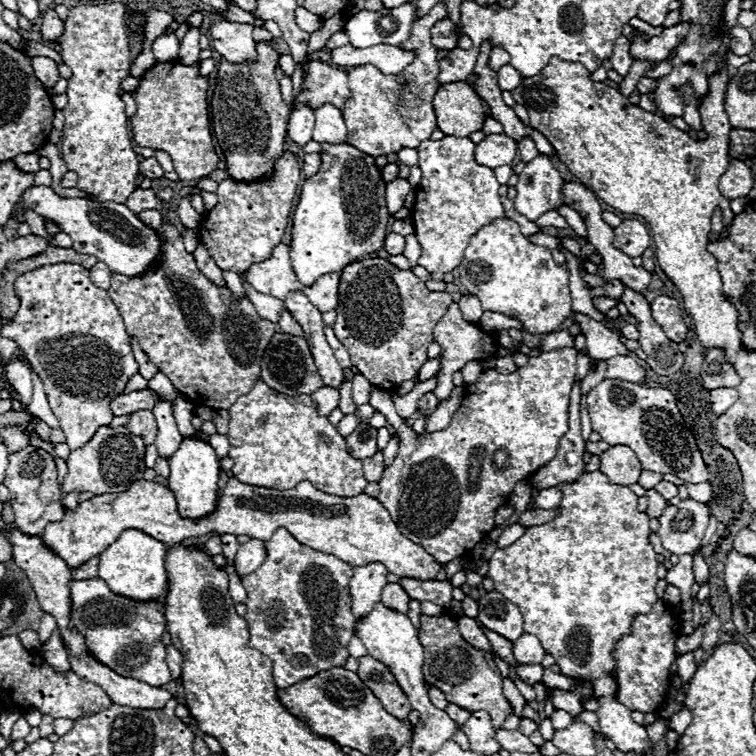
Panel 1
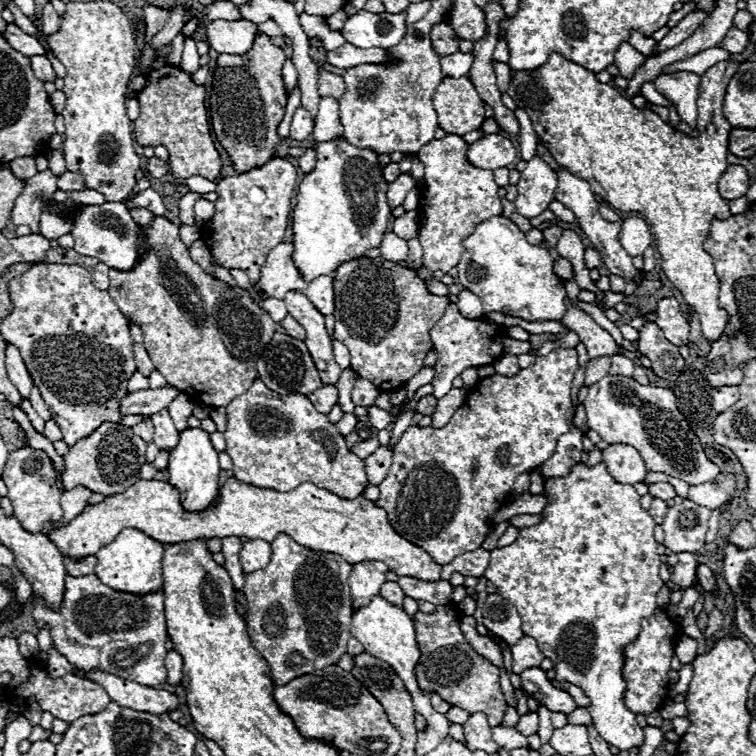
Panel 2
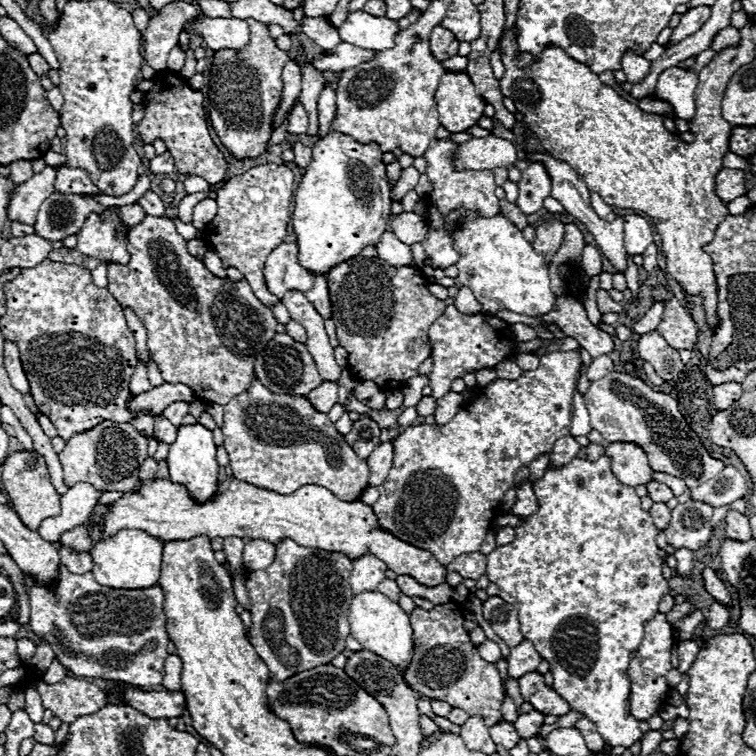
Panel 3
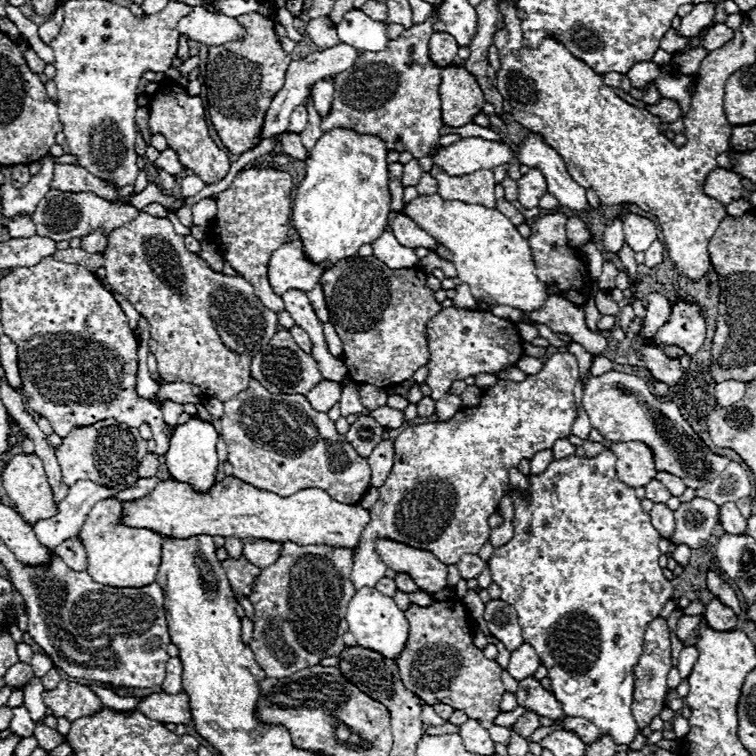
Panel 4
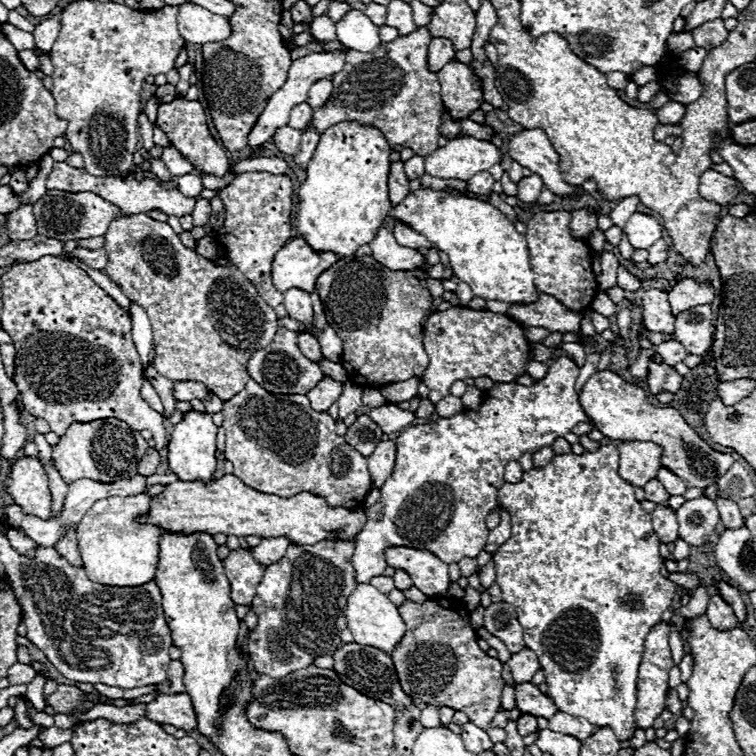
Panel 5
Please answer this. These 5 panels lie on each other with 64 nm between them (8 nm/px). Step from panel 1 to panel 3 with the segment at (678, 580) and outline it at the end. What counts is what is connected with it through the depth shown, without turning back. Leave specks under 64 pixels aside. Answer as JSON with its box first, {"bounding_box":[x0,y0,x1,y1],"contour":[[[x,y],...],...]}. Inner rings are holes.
{"bounding_box":[674,550,694,578],"contour":[[[676,550],[674,556],[678,560],[678,566],[676,566],[678,576],[688,578],[692,574],[692,568],[694,568],[694,564],[692,564],[692,550]]]}

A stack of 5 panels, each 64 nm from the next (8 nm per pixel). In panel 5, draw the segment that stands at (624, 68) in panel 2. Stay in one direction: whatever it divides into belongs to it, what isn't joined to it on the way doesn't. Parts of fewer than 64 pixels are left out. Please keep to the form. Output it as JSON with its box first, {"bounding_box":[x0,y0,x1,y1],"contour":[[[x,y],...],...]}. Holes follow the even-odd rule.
{"bounding_box":[630,68,658,86],"contour":[[[640,68],[640,70],[636,70],[636,72],[630,76],[630,80],[632,80],[634,84],[638,84],[638,86],[644,86],[644,84],[648,84],[648,82],[652,82],[652,80],[658,80],[658,78],[656,78],[656,68]]]}

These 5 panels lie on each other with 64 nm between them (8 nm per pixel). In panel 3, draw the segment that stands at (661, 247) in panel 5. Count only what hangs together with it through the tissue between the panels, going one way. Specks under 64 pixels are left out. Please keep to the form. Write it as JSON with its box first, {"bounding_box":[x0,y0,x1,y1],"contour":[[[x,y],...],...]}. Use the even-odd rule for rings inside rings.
{"bounding_box":[642,244,660,270],"contour":[[[652,244],[652,246],[648,246],[648,250],[642,254],[644,256],[644,270],[654,270],[656,266],[658,266],[658,256],[660,256],[660,252],[658,252],[658,246],[656,244]]]}

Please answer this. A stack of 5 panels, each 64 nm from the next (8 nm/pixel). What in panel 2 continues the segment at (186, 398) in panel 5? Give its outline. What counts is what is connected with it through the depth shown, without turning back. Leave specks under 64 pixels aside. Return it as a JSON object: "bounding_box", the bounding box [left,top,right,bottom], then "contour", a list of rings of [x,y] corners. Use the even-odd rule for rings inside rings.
{"bounding_box":[120,386,182,414],"contour":[[[174,386],[158,388],[158,390],[138,390],[138,392],[128,392],[120,400],[120,414],[156,414],[158,410],[166,408],[176,394],[182,394],[182,390],[176,390]]]}

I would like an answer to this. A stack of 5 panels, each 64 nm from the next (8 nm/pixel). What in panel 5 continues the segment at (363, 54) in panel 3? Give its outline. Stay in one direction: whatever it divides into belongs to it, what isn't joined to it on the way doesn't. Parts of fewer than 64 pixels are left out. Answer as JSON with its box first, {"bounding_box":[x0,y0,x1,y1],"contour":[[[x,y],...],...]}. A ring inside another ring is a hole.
{"bounding_box":[248,48,348,146],"contour":[[[348,48],[346,50],[332,50],[332,52],[312,52],[304,58],[292,60],[292,66],[288,70],[288,78],[286,78],[284,86],[276,94],[272,94],[272,98],[268,100],[268,106],[264,108],[260,122],[256,122],[256,126],[252,128],[252,134],[248,136],[248,146],[260,146],[266,140],[270,140],[278,128],[288,126],[288,118],[290,118],[292,108],[308,100],[308,90],[316,80],[330,78],[332,74],[338,74],[346,64],[346,54],[348,54]]]}

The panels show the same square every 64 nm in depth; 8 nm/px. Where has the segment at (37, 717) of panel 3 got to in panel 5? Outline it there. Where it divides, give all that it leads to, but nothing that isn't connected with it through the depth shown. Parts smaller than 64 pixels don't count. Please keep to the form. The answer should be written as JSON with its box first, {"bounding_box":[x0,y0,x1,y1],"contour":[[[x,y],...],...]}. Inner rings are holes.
{"bounding_box":[24,676,46,712],"contour":[[[36,676],[36,678],[26,686],[26,692],[24,692],[24,700],[30,702],[30,704],[32,704],[36,710],[40,710],[40,712],[44,712],[44,692],[42,692],[44,682],[46,682],[44,676]]]}

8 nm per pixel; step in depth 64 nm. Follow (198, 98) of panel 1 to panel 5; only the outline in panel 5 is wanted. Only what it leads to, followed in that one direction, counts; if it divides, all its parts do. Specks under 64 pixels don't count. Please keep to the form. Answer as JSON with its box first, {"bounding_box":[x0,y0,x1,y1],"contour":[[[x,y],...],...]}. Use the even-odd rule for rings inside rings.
{"bounding_box":[156,98,230,178],"contour":[[[174,98],[168,104],[158,104],[158,114],[156,114],[156,124],[164,130],[164,134],[170,140],[170,146],[174,146],[196,170],[202,174],[212,174],[222,178],[230,170],[230,160],[226,152],[216,144],[212,138],[208,124],[206,124],[206,114],[204,106],[198,100],[186,100],[186,98]]]}

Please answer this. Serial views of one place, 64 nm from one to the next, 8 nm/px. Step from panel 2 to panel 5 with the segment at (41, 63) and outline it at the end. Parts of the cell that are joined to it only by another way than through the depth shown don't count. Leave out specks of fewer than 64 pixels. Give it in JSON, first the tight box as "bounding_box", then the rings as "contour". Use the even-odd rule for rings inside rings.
{"bounding_box":[20,50,40,70],"contour":[[[22,50],[20,60],[24,62],[24,66],[28,66],[28,70],[40,70],[40,60],[34,50]]]}

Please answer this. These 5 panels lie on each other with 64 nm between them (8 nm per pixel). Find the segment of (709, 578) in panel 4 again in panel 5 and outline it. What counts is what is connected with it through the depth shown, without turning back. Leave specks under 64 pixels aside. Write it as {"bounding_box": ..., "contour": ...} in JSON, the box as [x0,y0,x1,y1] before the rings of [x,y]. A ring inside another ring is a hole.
{"bounding_box":[714,582,746,622],"contour":[[[716,582],[714,584],[718,588],[718,594],[724,598],[724,602],[728,602],[736,614],[736,618],[742,622],[746,618],[746,606],[744,606],[744,600],[740,596],[740,592],[736,588],[732,588],[730,584],[726,582]]]}

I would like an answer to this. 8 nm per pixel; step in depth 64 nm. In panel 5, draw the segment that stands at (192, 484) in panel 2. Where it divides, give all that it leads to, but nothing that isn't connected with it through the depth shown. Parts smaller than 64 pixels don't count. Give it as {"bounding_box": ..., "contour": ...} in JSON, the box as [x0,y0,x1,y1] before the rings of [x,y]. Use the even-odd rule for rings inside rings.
{"bounding_box":[168,412,216,482],"contour":[[[186,412],[184,420],[174,426],[174,432],[168,442],[168,468],[180,480],[200,480],[210,482],[216,472],[216,426],[212,422],[212,414],[200,412]]]}

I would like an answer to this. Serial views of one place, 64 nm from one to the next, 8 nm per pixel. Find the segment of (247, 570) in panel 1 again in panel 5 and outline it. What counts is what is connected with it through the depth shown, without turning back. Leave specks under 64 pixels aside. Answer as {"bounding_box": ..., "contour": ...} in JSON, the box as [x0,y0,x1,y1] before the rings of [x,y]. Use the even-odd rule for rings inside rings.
{"bounding_box":[240,537,292,566],"contour":[[[240,537],[241,547],[244,549],[250,549],[254,560],[262,566],[270,566],[274,562],[278,562],[282,558],[282,554],[286,552],[286,548],[292,544],[288,538],[268,538],[268,540],[262,540],[258,546],[249,548],[245,537]]]}

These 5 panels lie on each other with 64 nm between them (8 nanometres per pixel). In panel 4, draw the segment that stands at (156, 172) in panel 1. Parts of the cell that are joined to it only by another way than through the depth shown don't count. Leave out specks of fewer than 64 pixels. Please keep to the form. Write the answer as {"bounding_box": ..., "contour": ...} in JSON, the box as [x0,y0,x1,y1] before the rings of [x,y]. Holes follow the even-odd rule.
{"bounding_box":[152,148,184,176],"contour":[[[166,148],[164,152],[160,152],[160,156],[158,156],[152,164],[154,164],[156,168],[172,174],[172,176],[174,176],[174,174],[180,174],[180,172],[184,170],[184,166],[180,166],[178,156],[176,156],[176,152],[174,152],[172,148]]]}

